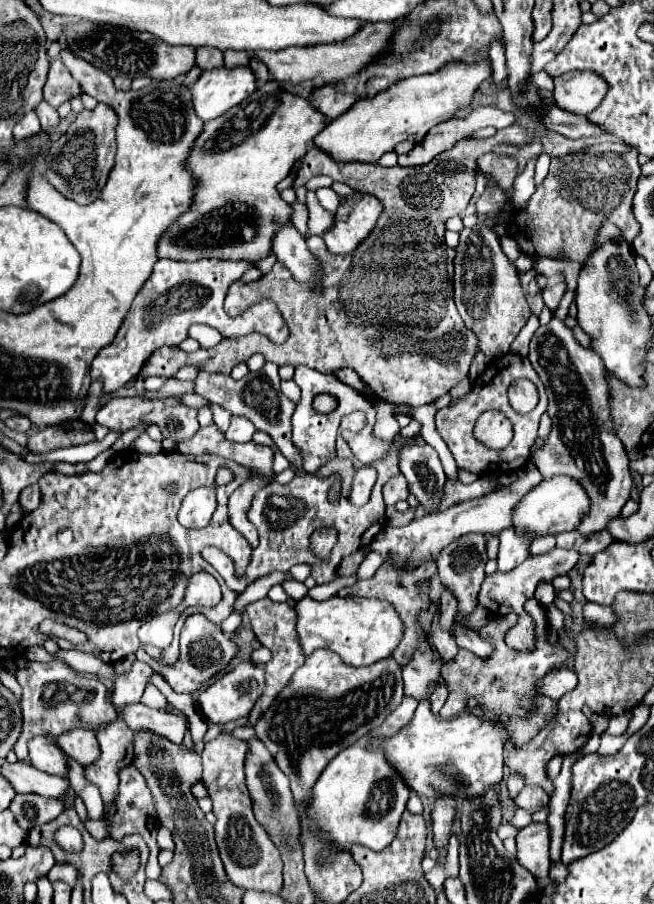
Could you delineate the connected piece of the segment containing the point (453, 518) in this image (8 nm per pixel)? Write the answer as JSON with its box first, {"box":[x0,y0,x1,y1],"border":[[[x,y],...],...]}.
{"box":[371,462,543,566],"border":[[[529,462],[527,466],[523,466],[517,472],[517,480],[509,486],[509,488],[499,488],[487,496],[481,498],[473,498],[467,502],[459,502],[443,512],[435,512],[435,514],[423,514],[423,510],[417,510],[417,516],[401,528],[393,528],[393,526],[383,526],[383,530],[375,536],[375,540],[371,542],[371,550],[379,552],[383,556],[383,560],[387,560],[387,554],[395,554],[395,562],[399,562],[401,566],[415,566],[415,562],[431,562],[435,560],[435,554],[439,554],[439,550],[443,546],[447,546],[447,542],[453,542],[455,538],[469,534],[469,532],[481,532],[481,534],[499,534],[501,530],[511,526],[511,510],[515,508],[515,502],[519,502],[519,498],[523,498],[523,494],[527,494],[527,490],[535,488],[539,482],[543,480],[543,476],[539,474],[539,470]]]}

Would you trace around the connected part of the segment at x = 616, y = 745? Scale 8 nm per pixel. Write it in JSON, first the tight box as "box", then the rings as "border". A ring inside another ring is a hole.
{"box":[599,734,627,756],"border":[[[603,734],[601,746],[599,746],[599,754],[601,754],[601,756],[617,754],[617,752],[623,748],[625,742],[627,742],[627,734],[623,734],[623,736],[607,736],[607,734]]]}

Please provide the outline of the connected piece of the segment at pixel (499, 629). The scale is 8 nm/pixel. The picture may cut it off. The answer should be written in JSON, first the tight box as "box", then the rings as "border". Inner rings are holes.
{"box":[439,598,569,750],"border":[[[535,598],[525,602],[525,610],[535,618],[535,624],[537,624],[535,652],[521,654],[521,652],[515,652],[509,646],[505,646],[503,634],[509,628],[509,624],[505,624],[503,618],[499,618],[497,622],[487,622],[487,626],[479,628],[479,634],[483,634],[483,638],[491,638],[491,642],[495,642],[495,654],[491,654],[491,658],[487,658],[487,662],[483,662],[483,658],[475,658],[475,654],[461,648],[459,654],[451,662],[445,662],[441,668],[441,678],[447,684],[449,696],[447,696],[447,702],[443,704],[439,716],[453,718],[453,716],[461,714],[465,708],[465,698],[473,696],[477,700],[477,706],[483,712],[491,712],[495,716],[495,720],[505,726],[507,736],[509,736],[505,750],[523,746],[523,742],[529,742],[531,738],[535,738],[535,734],[539,734],[539,730],[543,726],[549,726],[555,720],[557,702],[547,702],[547,698],[543,698],[543,702],[539,702],[539,710],[535,710],[535,714],[523,714],[523,706],[519,706],[519,698],[531,698],[531,694],[535,692],[535,690],[531,690],[531,686],[535,686],[535,682],[539,682],[539,678],[543,678],[543,674],[551,674],[551,670],[555,670],[569,658],[569,652],[565,646],[549,642],[547,610]]]}

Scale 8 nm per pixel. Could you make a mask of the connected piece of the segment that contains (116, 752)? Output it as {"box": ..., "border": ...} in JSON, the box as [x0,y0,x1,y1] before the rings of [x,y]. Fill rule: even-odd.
{"box":[85,718,133,816],"border":[[[117,718],[117,722],[111,722],[97,732],[97,740],[101,746],[101,758],[85,768],[85,776],[101,790],[105,806],[103,816],[113,816],[119,770],[133,762],[133,732],[121,718]]]}

